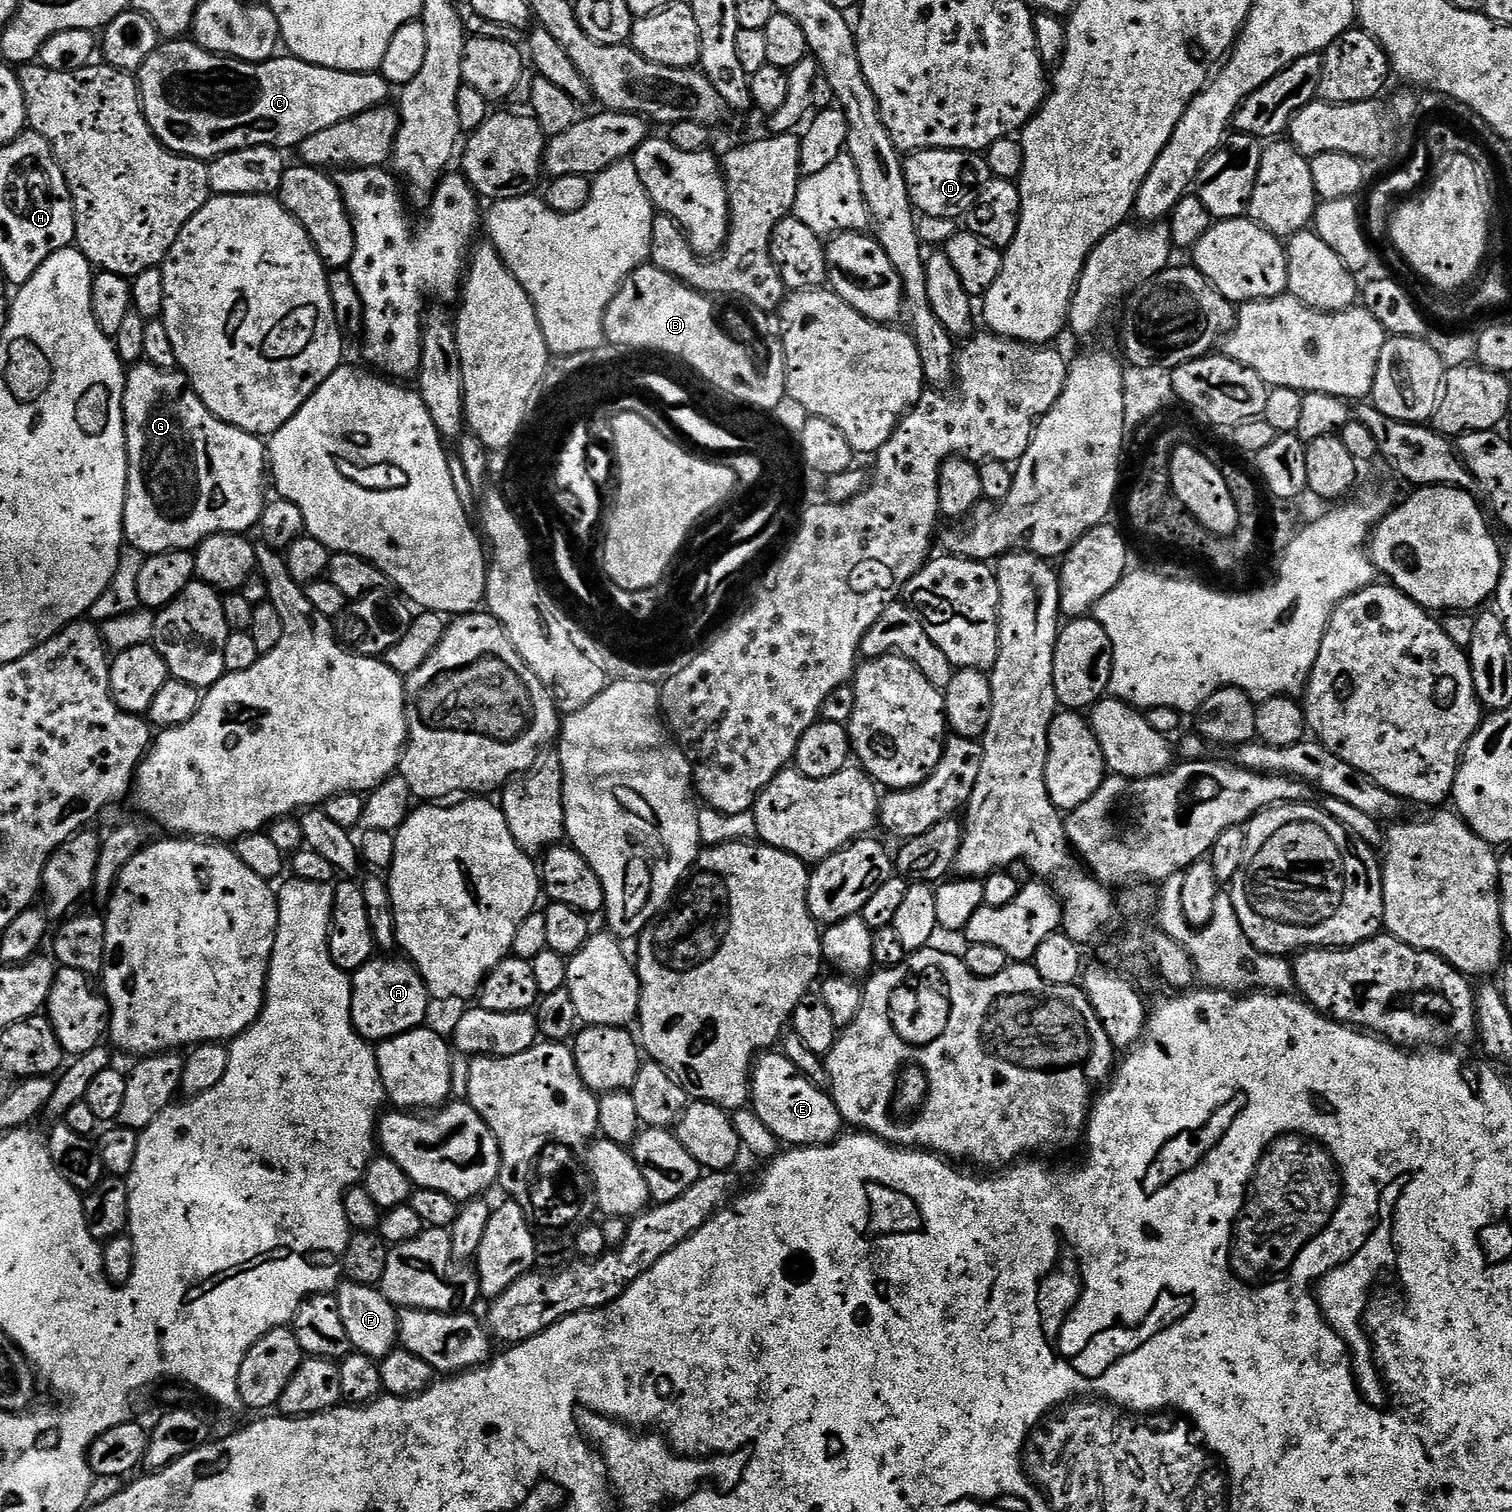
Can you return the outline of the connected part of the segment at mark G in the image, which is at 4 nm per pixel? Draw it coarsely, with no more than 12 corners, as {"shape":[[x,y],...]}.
{"shape":[[127,369],[124,539],[248,534],[266,444],[179,370]]}

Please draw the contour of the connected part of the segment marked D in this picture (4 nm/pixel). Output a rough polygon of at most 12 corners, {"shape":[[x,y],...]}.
{"shape":[[978,152],[905,155],[921,217],[967,217],[993,179]]}

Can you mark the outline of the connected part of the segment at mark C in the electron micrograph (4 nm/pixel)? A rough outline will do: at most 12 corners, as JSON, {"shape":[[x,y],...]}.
{"shape":[[161,42],[144,117],[211,162],[389,103],[379,71]]}

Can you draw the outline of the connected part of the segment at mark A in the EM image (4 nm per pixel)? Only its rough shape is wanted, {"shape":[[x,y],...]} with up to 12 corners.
{"shape":[[407,959],[352,977],[352,1025],[369,1042],[421,1027],[430,997]]}

